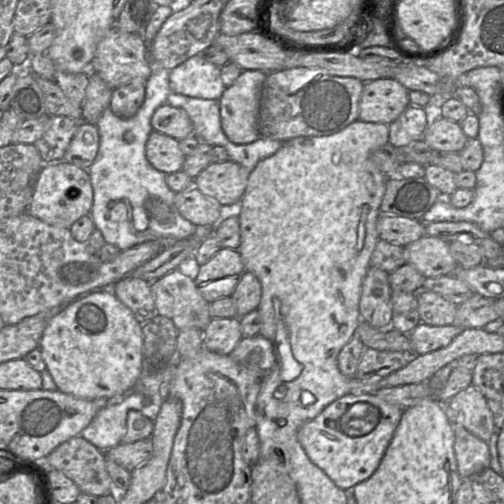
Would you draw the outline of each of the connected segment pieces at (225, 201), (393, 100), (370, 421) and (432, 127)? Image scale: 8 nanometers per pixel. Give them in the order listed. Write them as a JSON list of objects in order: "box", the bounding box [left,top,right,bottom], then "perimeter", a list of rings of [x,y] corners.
[{"box":[194,160,250,210],"perimeter":[[[232,160],[211,162],[194,179],[194,187],[223,210],[235,210],[242,199],[250,172]]]},{"box":[358,78,410,124],"perimeter":[[[394,78],[363,82],[358,119],[390,124],[410,105],[409,90]]]},{"box":[297,394,403,492],"perimeter":[[[348,394],[329,404],[314,419],[302,425],[297,438],[310,461],[323,470],[339,488],[350,492],[356,484],[370,478],[379,467],[403,410],[375,394]]]},{"box":[422,114,468,152],"perimeter":[[[432,114],[432,119],[422,136],[422,140],[437,151],[460,152],[468,137],[463,132],[459,122]]]}]

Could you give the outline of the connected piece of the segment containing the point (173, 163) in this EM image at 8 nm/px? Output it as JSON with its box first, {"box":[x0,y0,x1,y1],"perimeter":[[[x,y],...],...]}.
{"box":[146,130,186,174],"perimeter":[[[153,130],[146,143],[146,158],[155,169],[171,174],[182,170],[186,156],[179,140]]]}

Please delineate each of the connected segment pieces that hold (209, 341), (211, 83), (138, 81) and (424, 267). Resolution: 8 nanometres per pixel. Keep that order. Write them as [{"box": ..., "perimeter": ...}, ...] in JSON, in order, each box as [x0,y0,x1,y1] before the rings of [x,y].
[{"box":[203,318,242,355],"perimeter":[[[212,318],[203,331],[203,346],[214,353],[229,355],[242,339],[240,318]]]},{"box":[170,55,226,100],"perimeter":[[[199,55],[192,56],[170,70],[170,90],[193,98],[219,100],[226,89],[220,68]]]},{"box":[110,78,145,118],"perimeter":[[[134,78],[112,91],[110,102],[111,111],[120,118],[133,117],[145,99],[145,82],[141,78]]]},{"box":[404,236,459,279],"perimeter":[[[423,236],[404,246],[406,263],[413,265],[427,279],[450,275],[459,267],[443,239]]]}]

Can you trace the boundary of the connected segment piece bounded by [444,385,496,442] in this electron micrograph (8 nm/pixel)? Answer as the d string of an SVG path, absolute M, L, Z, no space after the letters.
M473 385L468 386L460 391L446 404L444 404L446 411L450 411L456 422L462 425L474 436L481 440L488 442L496 431L493 421L492 413L488 407L488 403L484 395Z

